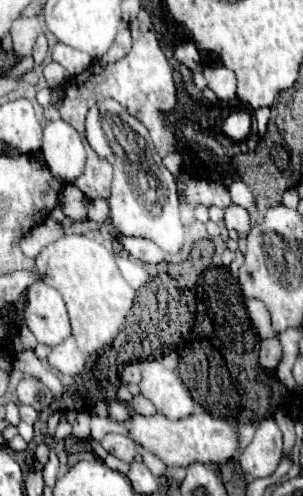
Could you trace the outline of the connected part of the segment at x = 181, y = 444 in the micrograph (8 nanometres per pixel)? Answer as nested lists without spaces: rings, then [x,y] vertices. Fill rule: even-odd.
[[[206,412],[194,414],[182,420],[168,420],[162,414],[154,414],[150,418],[146,416],[132,416],[126,420],[126,426],[136,442],[140,442],[146,450],[156,454],[164,464],[168,466],[190,466],[192,462],[202,462],[202,464],[226,464],[240,452],[240,438],[238,438],[238,428],[236,424],[230,424],[228,420],[214,418]]]

